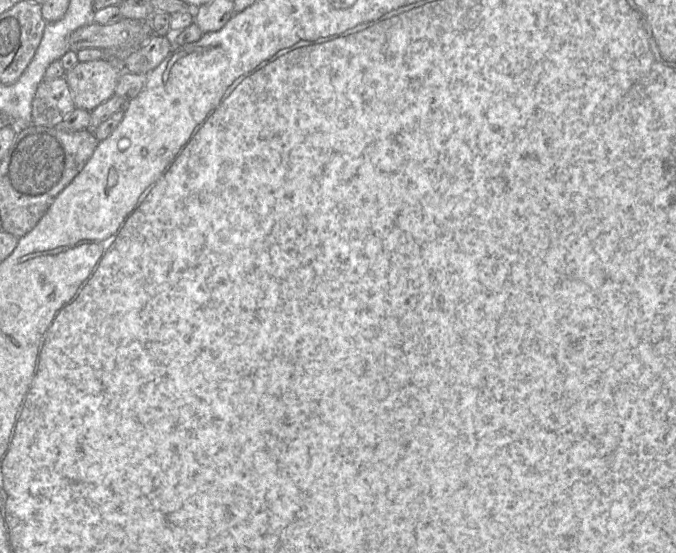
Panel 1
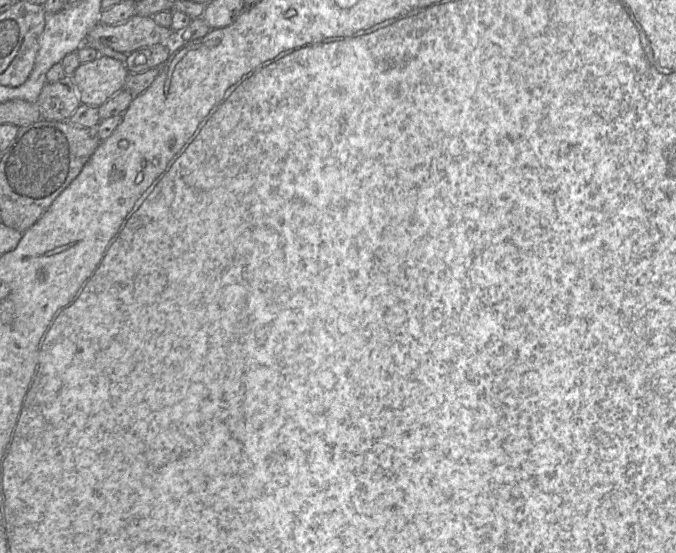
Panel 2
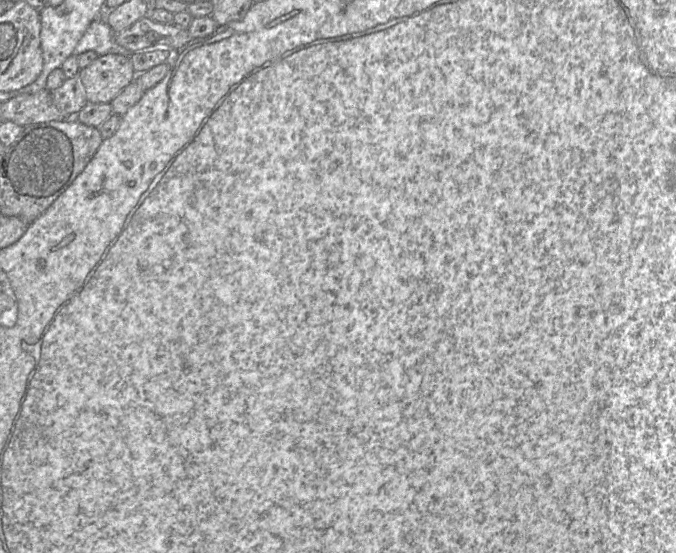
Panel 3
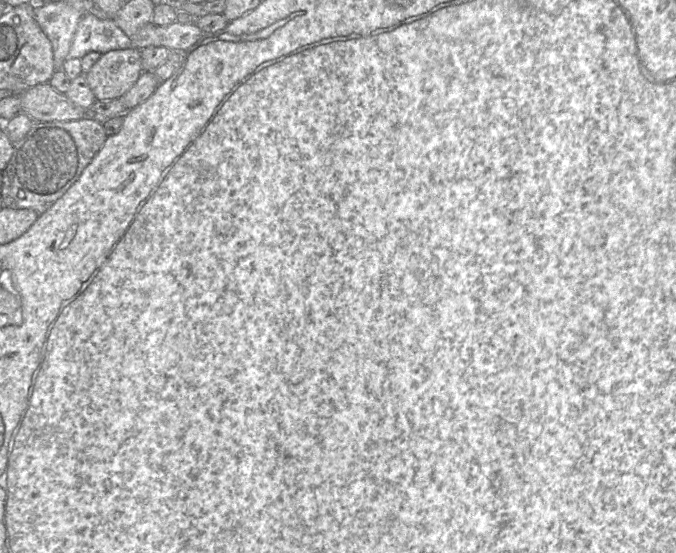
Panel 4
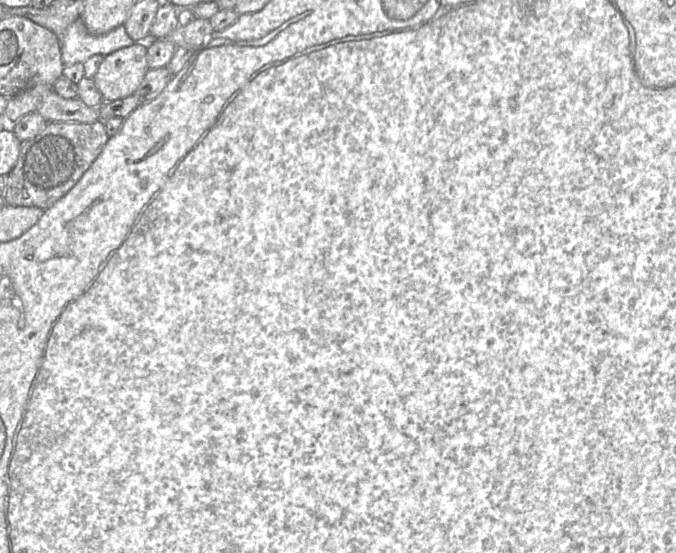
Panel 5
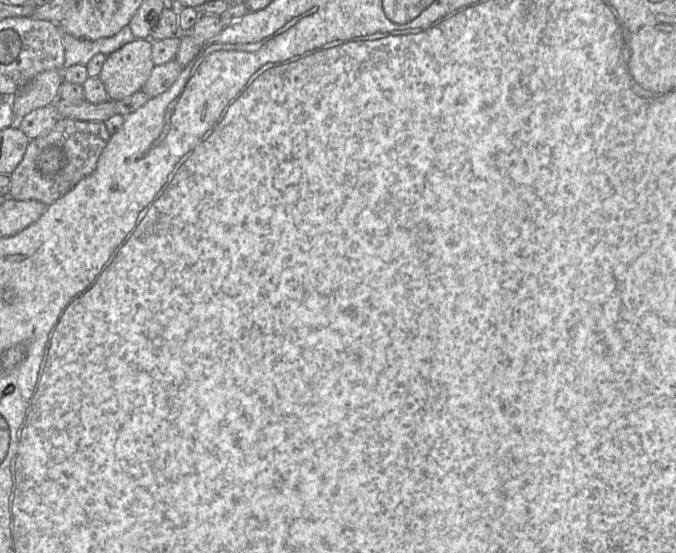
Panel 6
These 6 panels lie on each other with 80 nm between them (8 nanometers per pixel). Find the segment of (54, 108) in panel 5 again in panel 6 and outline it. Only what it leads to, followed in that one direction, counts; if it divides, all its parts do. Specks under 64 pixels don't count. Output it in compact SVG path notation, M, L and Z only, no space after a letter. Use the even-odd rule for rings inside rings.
M60 99L52 104L55 105L60 117L76 120L105 122L117 114L116 101L108 100L102 104L94 104L83 101L80 104L70 104Z

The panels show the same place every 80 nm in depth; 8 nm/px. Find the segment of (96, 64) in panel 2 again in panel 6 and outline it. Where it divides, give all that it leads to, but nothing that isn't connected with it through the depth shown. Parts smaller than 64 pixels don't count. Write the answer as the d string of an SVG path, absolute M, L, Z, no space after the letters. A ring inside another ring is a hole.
M135 39L107 56L99 78L110 100L119 101L142 90L155 66L152 43Z

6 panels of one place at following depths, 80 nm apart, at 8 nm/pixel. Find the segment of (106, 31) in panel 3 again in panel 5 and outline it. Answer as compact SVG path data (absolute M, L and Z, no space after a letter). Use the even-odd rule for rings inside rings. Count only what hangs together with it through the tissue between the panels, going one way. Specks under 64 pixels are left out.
M78 18L65 30L62 37L62 61L65 66L85 63L93 55L107 56L135 41L128 35L124 25L102 35L90 33Z

